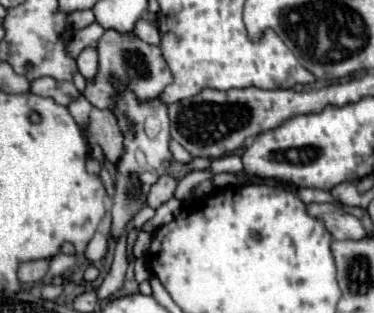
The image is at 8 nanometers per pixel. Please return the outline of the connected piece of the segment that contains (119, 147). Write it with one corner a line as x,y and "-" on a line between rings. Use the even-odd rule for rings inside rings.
92,108
88,124
88,140
92,144
100,144
106,160
110,160
114,166
124,156
124,134
120,134
116,116
110,110

